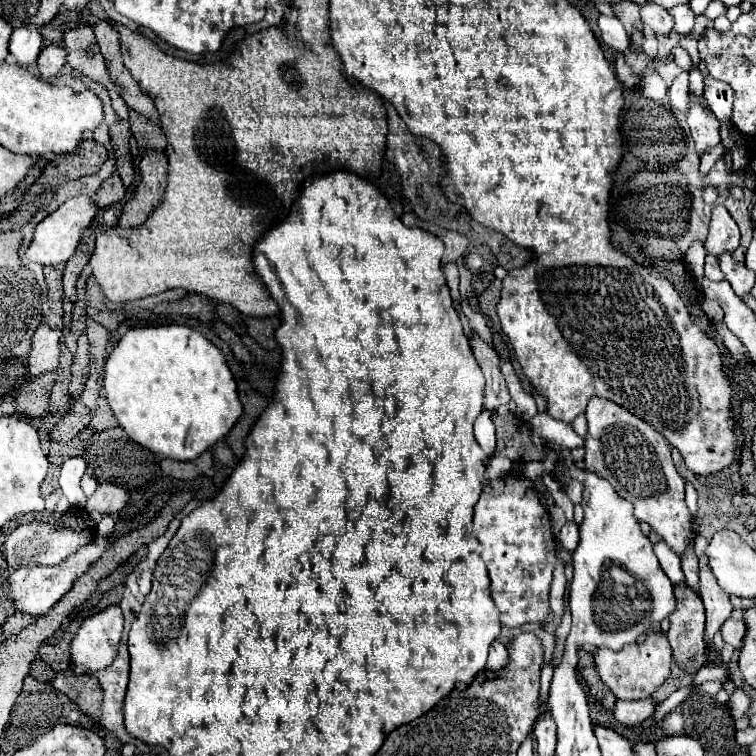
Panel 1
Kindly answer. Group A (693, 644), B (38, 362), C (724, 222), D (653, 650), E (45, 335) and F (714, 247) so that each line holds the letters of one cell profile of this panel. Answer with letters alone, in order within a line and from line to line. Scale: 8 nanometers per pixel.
A
B E
C F
D

